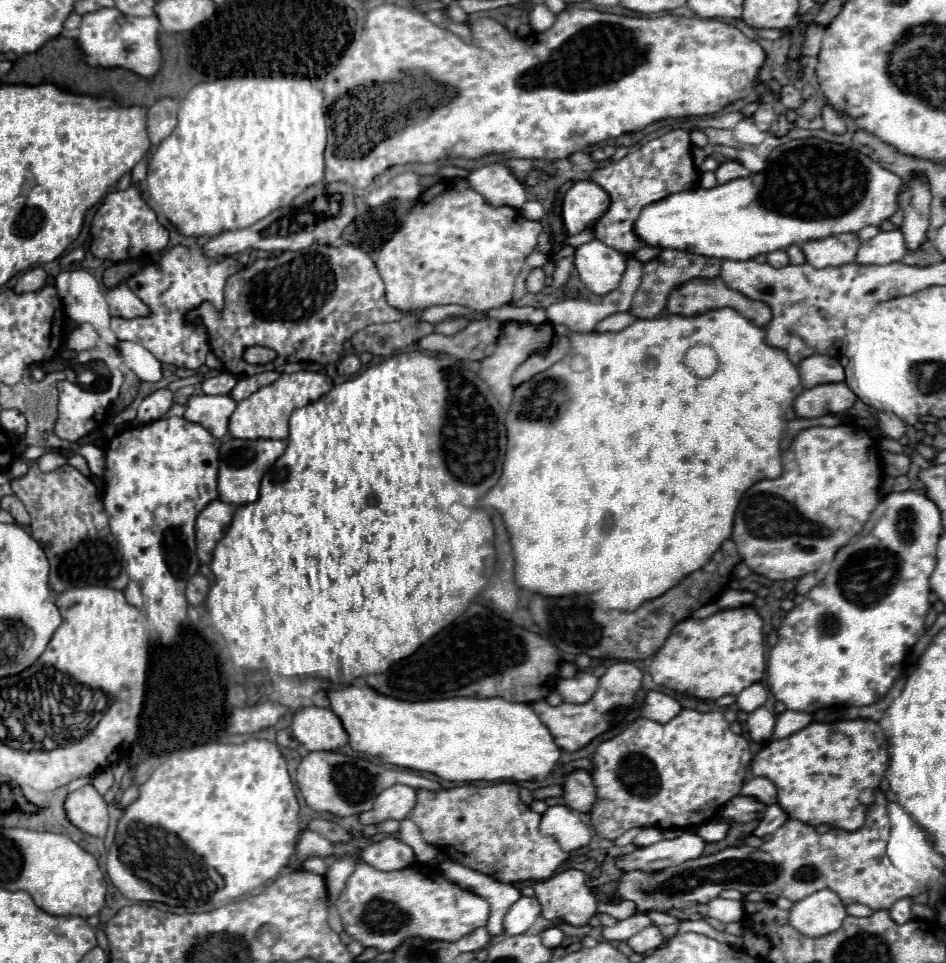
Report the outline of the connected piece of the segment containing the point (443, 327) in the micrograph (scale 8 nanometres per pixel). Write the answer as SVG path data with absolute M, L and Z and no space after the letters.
M453 318L453 320L445 320L445 322L437 324L437 326L435 326L435 332L445 334L445 336L455 336L455 334L461 332L467 324L469 324L467 318Z

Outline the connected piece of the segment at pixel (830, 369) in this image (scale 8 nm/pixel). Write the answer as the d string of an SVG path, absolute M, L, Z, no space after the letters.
M813 354L805 360L801 360L797 370L801 374L801 382L805 388L813 388L817 384L837 382L837 380L845 378L843 366L839 364L839 360L831 358L831 356L821 356L821 354Z

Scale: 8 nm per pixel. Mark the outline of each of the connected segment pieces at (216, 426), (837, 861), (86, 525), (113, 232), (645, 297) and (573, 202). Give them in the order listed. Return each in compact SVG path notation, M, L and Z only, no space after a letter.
M199 394L189 398L189 404L185 408L185 418L201 424L213 436L223 438L227 434L229 416L235 412L235 408L237 408L237 402L227 394L223 396Z
M871 804L867 810L867 822L857 832L843 832L833 828L825 834L817 834L809 824L787 820L761 848L753 846L731 846L711 856L701 856L685 864L647 874L647 872L625 872L619 880L617 898L633 900L637 912L665 912L669 908L689 908L693 904L707 904L717 898L723 890L735 888L743 896L749 892L777 894L791 902L799 902L817 890L833 890L841 902L865 904L871 910L891 908L899 898L917 896L915 886L891 866L885 846L889 840L889 818L887 808Z
M31 460L27 476L13 480L11 486L31 516L31 536L43 544L49 558L49 582L53 592L69 590L69 582L71 586L107 586L115 590L127 586L127 576L121 576L125 570L123 560L109 532L109 518L91 478L69 464L43 474L37 462Z
M131 184L123 192L111 192L107 194L105 202L99 206L93 226L93 244L91 252L99 258L109 260L127 260L127 258L141 258L147 256L147 252L161 252L169 242L169 232L157 222L155 212L145 204L141 198L141 190L137 184Z
M667 248L657 256L657 260L653 258L645 264L643 280L641 280L641 286L635 294L635 298L633 298L629 312L633 312L637 318L655 318L665 312L667 300L675 288L681 288L685 282L689 282L693 278L717 278L719 270L721 270L721 260L713 260L707 256L697 256L691 252Z
M583 180L583 182L575 182L563 200L563 226L566 233L579 234L587 228L591 228L597 218L601 218L605 214L605 210L609 208L609 194L597 186L591 180Z

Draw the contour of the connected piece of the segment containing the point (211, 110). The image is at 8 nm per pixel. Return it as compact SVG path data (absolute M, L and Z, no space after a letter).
M223 76L215 80L203 80L203 84L195 84L187 90L185 100L179 102L179 124L173 134L165 138L157 150L147 158L147 194L153 210L163 216L171 226L183 236L217 236L227 230L249 228L255 222L263 220L277 208L289 206L303 190L313 184L323 182L325 178L325 146L327 146L327 126L325 126L325 110L323 110L323 92L325 78L291 78L291 76Z

